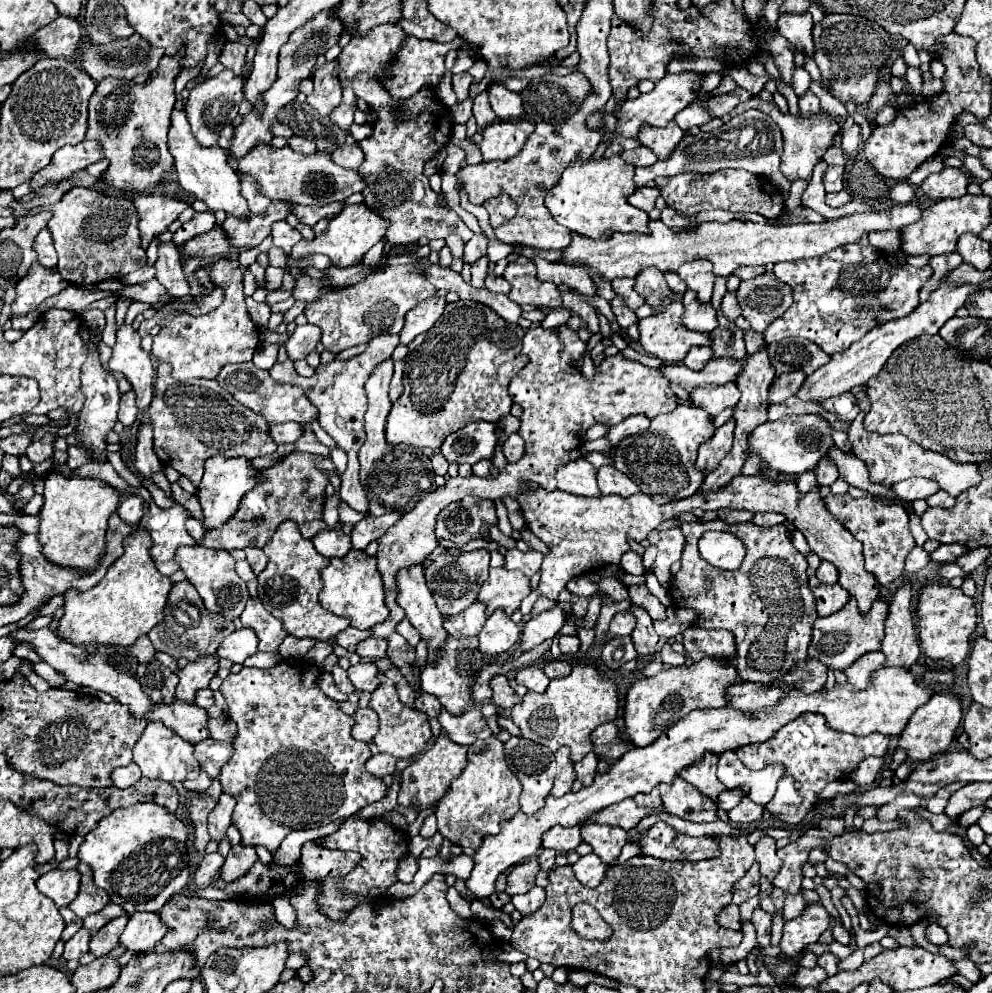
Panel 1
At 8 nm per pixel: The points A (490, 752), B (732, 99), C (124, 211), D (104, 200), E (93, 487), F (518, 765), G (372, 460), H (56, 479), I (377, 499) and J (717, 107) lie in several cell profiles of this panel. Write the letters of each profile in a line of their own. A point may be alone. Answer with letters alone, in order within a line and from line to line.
A
B J
C D
E H
F
G I

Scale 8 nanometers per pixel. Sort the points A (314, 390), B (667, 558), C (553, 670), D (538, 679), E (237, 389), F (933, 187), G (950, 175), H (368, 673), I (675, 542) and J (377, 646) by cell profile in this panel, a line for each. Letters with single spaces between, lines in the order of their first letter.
A
B I
C
D
E
F G
H
J

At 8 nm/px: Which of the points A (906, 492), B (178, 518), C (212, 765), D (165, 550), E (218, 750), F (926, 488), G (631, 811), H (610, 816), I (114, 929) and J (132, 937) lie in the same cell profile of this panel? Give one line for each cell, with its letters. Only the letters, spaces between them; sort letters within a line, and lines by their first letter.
A F
B D
C E
G H
I
J

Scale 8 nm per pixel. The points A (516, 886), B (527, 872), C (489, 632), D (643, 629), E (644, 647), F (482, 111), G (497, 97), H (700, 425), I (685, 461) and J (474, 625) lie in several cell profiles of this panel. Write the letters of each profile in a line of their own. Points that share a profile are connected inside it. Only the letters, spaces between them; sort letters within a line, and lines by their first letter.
A B
C
D E
F
G
H I
J

